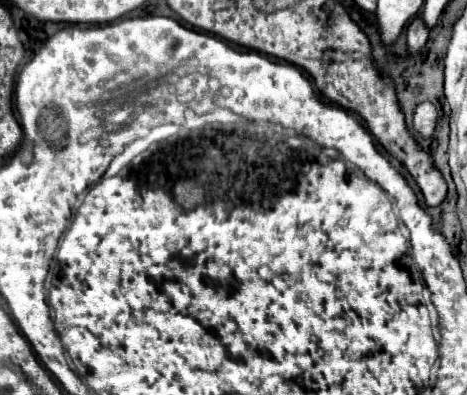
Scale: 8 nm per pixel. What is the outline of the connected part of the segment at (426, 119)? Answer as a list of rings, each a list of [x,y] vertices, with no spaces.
[[[422,102],[416,112],[414,112],[414,128],[424,136],[432,136],[434,134],[434,128],[436,128],[436,122],[438,122],[438,112],[436,112],[436,106],[432,102]]]

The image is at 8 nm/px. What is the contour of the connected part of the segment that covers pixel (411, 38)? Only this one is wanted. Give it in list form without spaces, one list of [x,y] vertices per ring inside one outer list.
[[[414,18],[414,20],[410,22],[410,26],[408,26],[408,30],[406,30],[410,54],[414,54],[414,52],[418,52],[418,50],[424,48],[424,44],[426,44],[426,40],[428,40],[428,32],[430,32],[430,30],[426,30],[426,22],[424,22],[422,18]]]

